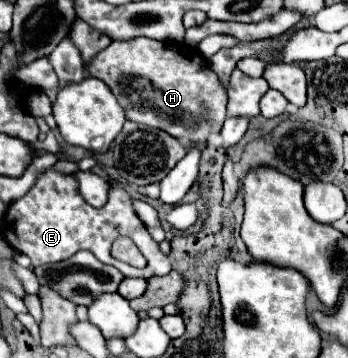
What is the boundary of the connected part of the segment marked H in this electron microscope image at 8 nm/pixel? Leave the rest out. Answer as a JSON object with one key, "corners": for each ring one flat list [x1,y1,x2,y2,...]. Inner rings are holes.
{"corners":[[146,36,132,38,128,42,112,42,108,48,98,52,96,58,92,58,92,62,88,64,88,72,90,76,100,78,104,84,108,84,108,88,112,90,112,94,118,98,120,106,124,108,128,120,166,130,168,134,184,142,192,142,192,144,206,142,208,134,218,132,224,122,226,100,228,100,226,90,220,86,218,76,210,70,208,60,198,50,194,52,186,44,174,46,172,42,160,42],[202,106,206,106,210,112,208,120,204,118]]}

